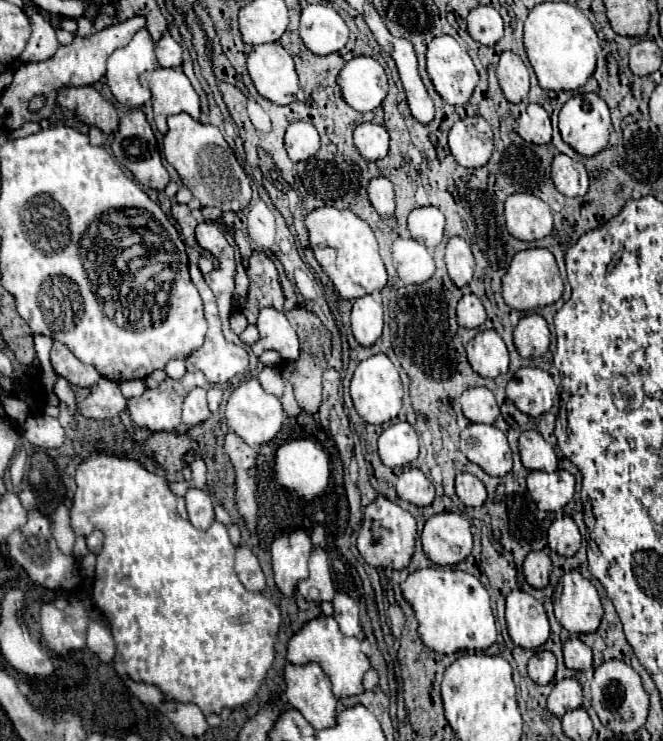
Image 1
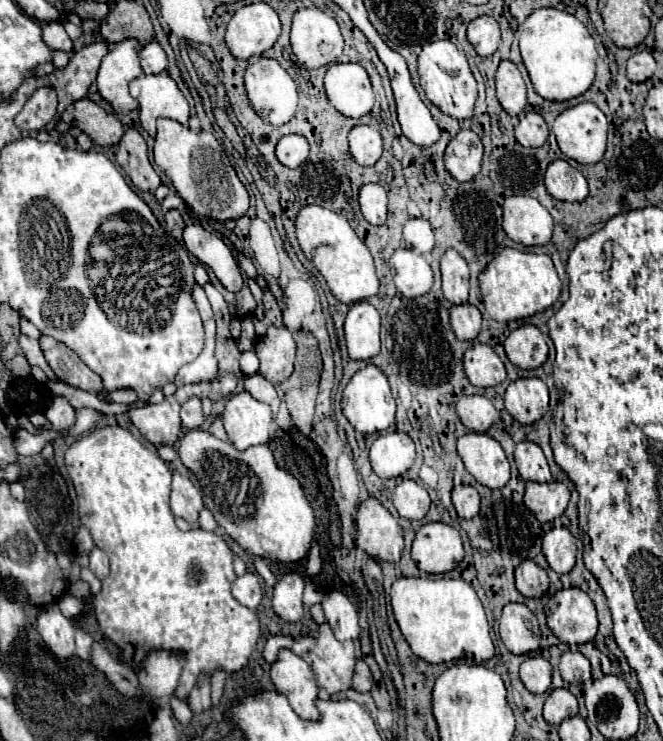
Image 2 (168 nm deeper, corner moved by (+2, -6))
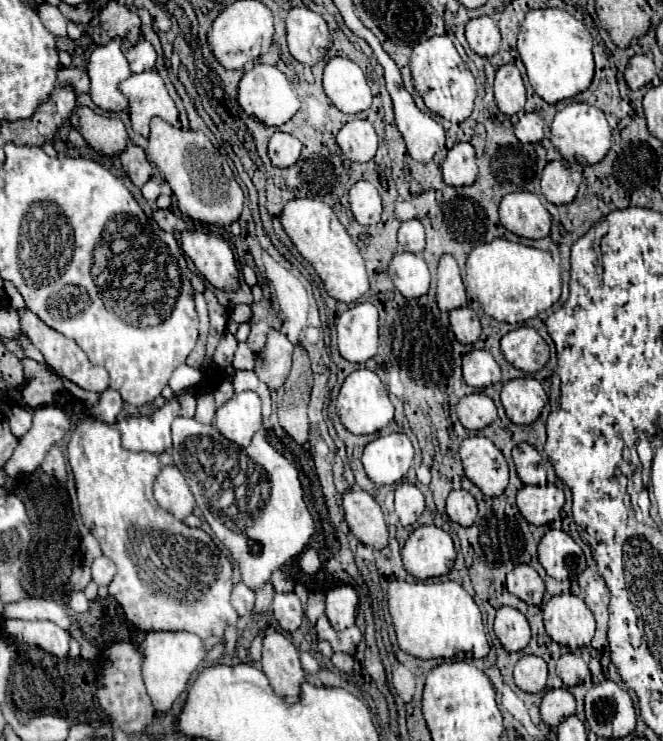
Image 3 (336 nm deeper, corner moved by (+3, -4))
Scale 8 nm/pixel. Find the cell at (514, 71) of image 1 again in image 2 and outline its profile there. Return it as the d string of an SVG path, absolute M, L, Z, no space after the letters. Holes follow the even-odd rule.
M501 62L495 76L497 98L509 116L517 116L527 106L525 82L513 62Z

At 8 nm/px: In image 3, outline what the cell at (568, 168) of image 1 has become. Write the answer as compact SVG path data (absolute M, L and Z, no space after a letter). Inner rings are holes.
M560 160L548 162L542 174L542 192L552 204L568 204L574 200L582 184L582 174L566 168Z

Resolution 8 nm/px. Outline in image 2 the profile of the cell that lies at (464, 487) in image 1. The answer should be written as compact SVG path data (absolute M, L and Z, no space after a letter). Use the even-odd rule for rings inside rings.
M457 484L453 488L451 498L453 498L453 506L455 506L459 518L471 520L473 516L477 516L477 512L479 512L479 496L477 496L477 490L473 486Z

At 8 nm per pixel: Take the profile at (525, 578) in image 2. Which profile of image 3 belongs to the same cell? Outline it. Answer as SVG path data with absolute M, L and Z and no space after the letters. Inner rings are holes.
M518 564L506 578L508 592L522 598L528 604L540 604L544 596L544 580L538 576L538 572L528 564Z

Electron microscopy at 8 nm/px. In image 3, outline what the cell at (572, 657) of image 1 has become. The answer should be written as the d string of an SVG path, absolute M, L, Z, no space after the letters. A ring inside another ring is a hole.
M566 652L560 656L560 660L556 662L556 674L562 678L566 686L584 685L586 689L593 686L588 664L572 652Z

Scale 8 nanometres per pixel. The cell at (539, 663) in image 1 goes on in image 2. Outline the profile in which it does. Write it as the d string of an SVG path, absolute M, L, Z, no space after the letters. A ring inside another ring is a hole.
M529 656L521 664L521 682L533 694L543 694L551 686L551 664L541 656Z

